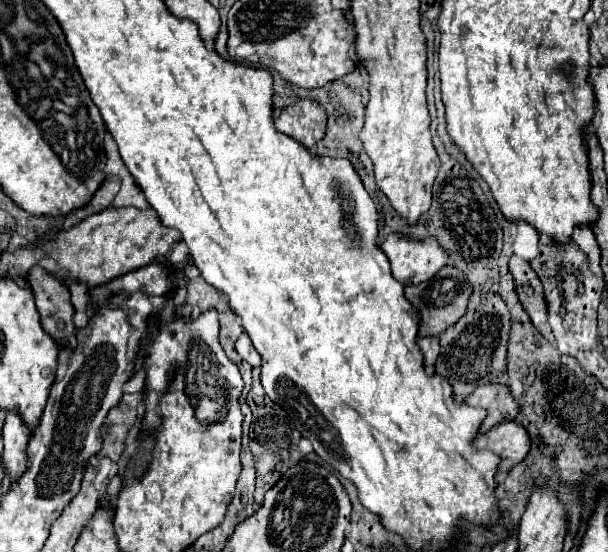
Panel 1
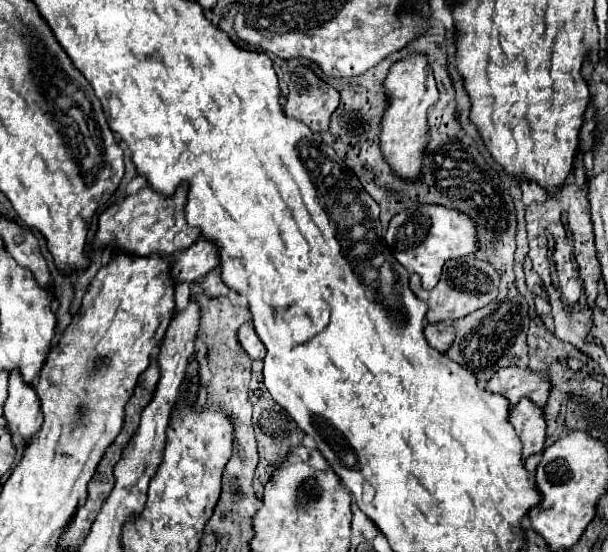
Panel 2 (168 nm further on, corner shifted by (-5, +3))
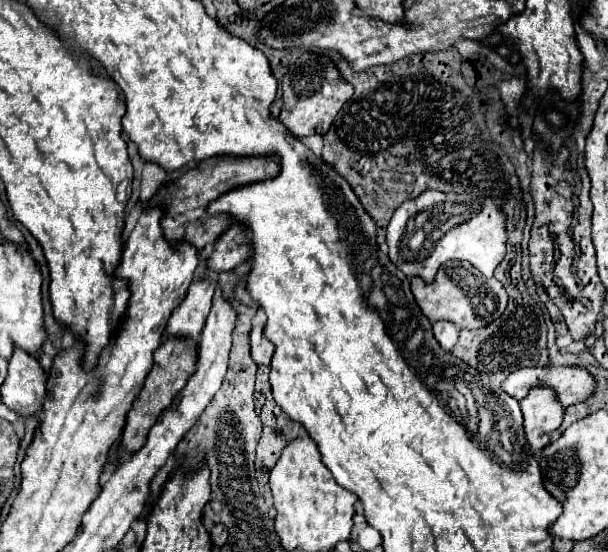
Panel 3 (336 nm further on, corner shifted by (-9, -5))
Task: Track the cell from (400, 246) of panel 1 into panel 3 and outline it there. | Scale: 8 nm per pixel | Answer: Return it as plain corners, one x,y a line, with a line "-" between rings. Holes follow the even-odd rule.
428,189
420,197
404,201
386,227
390,261
408,277
418,275
424,281
432,281
436,269
448,259
468,261
484,273
484,277
492,277
504,259
506,239
506,215
496,209
494,201
464,201
460,193
442,193
436,189

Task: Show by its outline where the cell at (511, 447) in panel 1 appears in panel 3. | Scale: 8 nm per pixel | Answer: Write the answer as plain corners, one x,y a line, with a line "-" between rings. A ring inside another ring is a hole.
534,387
520,401
524,415
524,431
530,443
530,449
536,453
546,447
552,439
552,433
560,427
564,417
564,407
556,401
556,391
548,387

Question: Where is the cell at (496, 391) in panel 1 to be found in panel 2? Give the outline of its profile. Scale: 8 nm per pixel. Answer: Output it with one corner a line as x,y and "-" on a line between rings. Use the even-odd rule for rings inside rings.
506,367
506,369
498,369
494,373
494,377
486,383
486,389
506,397
510,403
510,409
522,397
528,397
536,405
544,407
546,399
548,399
550,383
544,377
540,377
538,373
532,373
530,369

